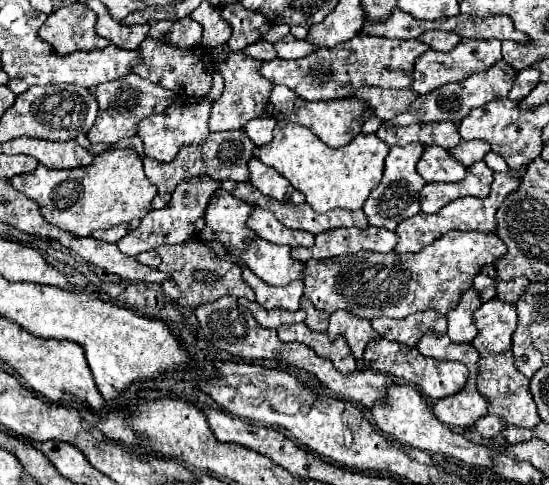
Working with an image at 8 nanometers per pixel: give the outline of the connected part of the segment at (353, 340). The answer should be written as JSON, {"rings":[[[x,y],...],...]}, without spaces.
{"rings":[[[337,310],[329,316],[329,328],[327,328],[329,340],[335,340],[335,336],[343,336],[355,356],[357,362],[363,362],[365,346],[371,340],[381,340],[381,336],[371,328],[369,320],[355,318],[349,312]]]}

